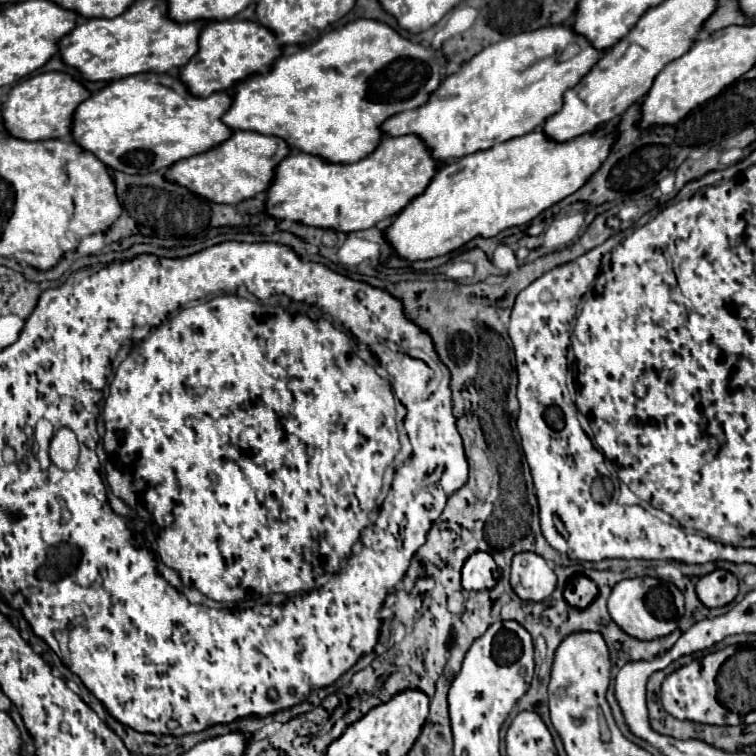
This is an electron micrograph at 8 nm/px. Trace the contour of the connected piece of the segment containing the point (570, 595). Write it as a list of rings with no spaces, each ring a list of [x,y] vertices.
[[[577,575],[573,581],[569,579],[567,587],[565,587],[565,601],[571,605],[571,607],[577,607],[577,609],[587,609],[595,597],[597,597],[597,585],[587,579],[585,575]]]

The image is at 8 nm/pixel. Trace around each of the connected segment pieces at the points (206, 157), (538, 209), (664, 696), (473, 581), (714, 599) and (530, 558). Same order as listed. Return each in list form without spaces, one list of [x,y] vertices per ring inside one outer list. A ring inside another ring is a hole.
[[[235,131],[231,139],[221,145],[201,155],[177,161],[167,171],[167,177],[213,203],[239,203],[265,193],[271,187],[275,169],[289,155],[289,151],[289,145],[281,137],[261,135],[255,131]]]
[[[615,127],[609,129],[603,135],[585,133],[571,141],[553,141],[547,137],[541,129],[531,131],[523,137],[515,137],[505,143],[497,143],[491,149],[455,159],[443,167],[439,167],[437,175],[429,183],[423,195],[415,197],[399,215],[397,219],[385,229],[387,241],[395,247],[397,255],[409,261],[417,259],[431,259],[439,255],[447,255],[473,237],[495,237],[507,227],[523,225],[535,219],[545,209],[553,207],[555,203],[563,201],[565,197],[577,193],[589,179],[591,173],[599,171],[599,165],[607,159],[607,153],[611,153],[611,145],[615,145]]]
[[[731,645],[725,649],[709,653],[701,659],[693,659],[689,665],[667,675],[663,681],[663,689],[661,689],[661,703],[663,703],[665,711],[677,719],[689,719],[689,721],[697,721],[697,723],[739,725],[741,717],[727,711],[725,707],[721,707],[717,697],[715,697],[715,691],[717,691],[715,677],[717,677],[721,665],[735,654],[738,648],[737,645]]]
[[[483,551],[473,553],[461,569],[461,581],[467,591],[493,589],[497,585],[497,579],[499,579],[497,563],[489,553],[483,553]]]
[[[717,569],[697,581],[697,597],[705,607],[729,605],[739,593],[739,581],[733,573]]]
[[[517,553],[511,565],[511,587],[523,601],[543,601],[557,585],[557,575],[537,553]]]

